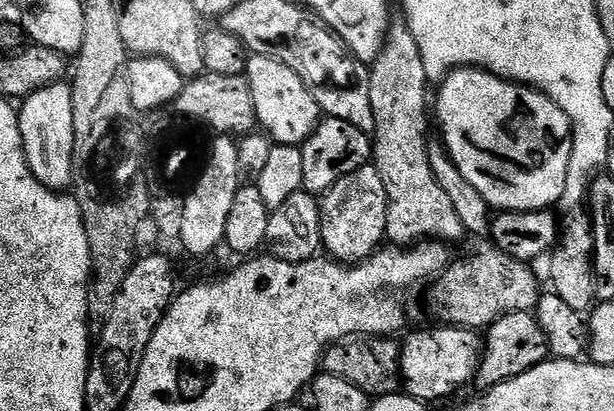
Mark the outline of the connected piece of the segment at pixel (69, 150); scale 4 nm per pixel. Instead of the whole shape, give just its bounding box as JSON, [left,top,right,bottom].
[17,81,75,193]

